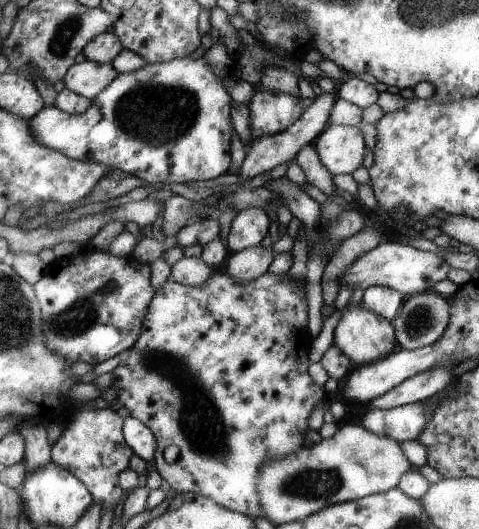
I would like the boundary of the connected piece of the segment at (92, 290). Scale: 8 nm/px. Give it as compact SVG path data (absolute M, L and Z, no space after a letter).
M89 246L71 257L63 257L57 260L57 263L48 267L43 273L43 277L36 284L33 284L35 294L38 296L42 307L43 331L47 336L47 345L70 362L88 362L88 364L97 365L110 357L116 356L116 354L121 355L123 353L124 355L124 352L131 349L132 345L139 340L140 333L143 330L144 317L146 317L147 310L150 308L152 300L154 300L154 288L150 284L150 265L150 263L141 263L132 254L123 257L114 256L106 251L93 249Z

